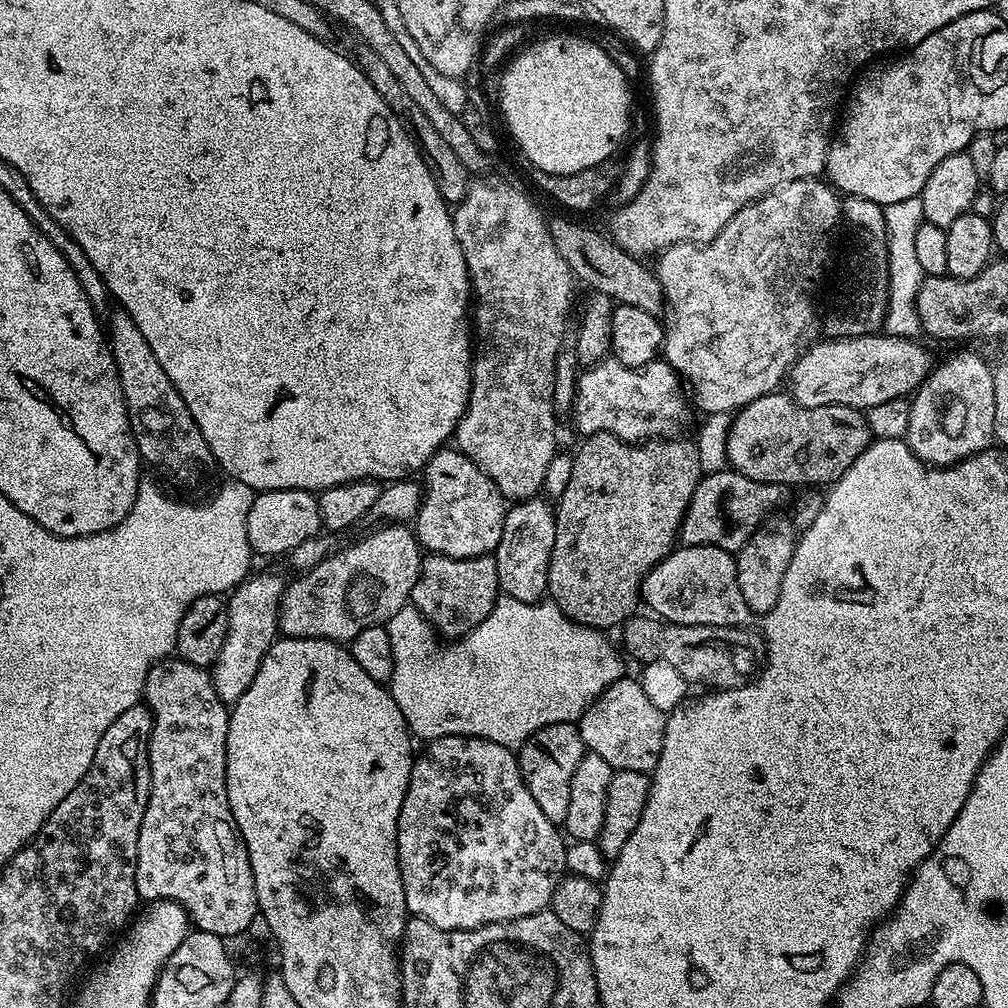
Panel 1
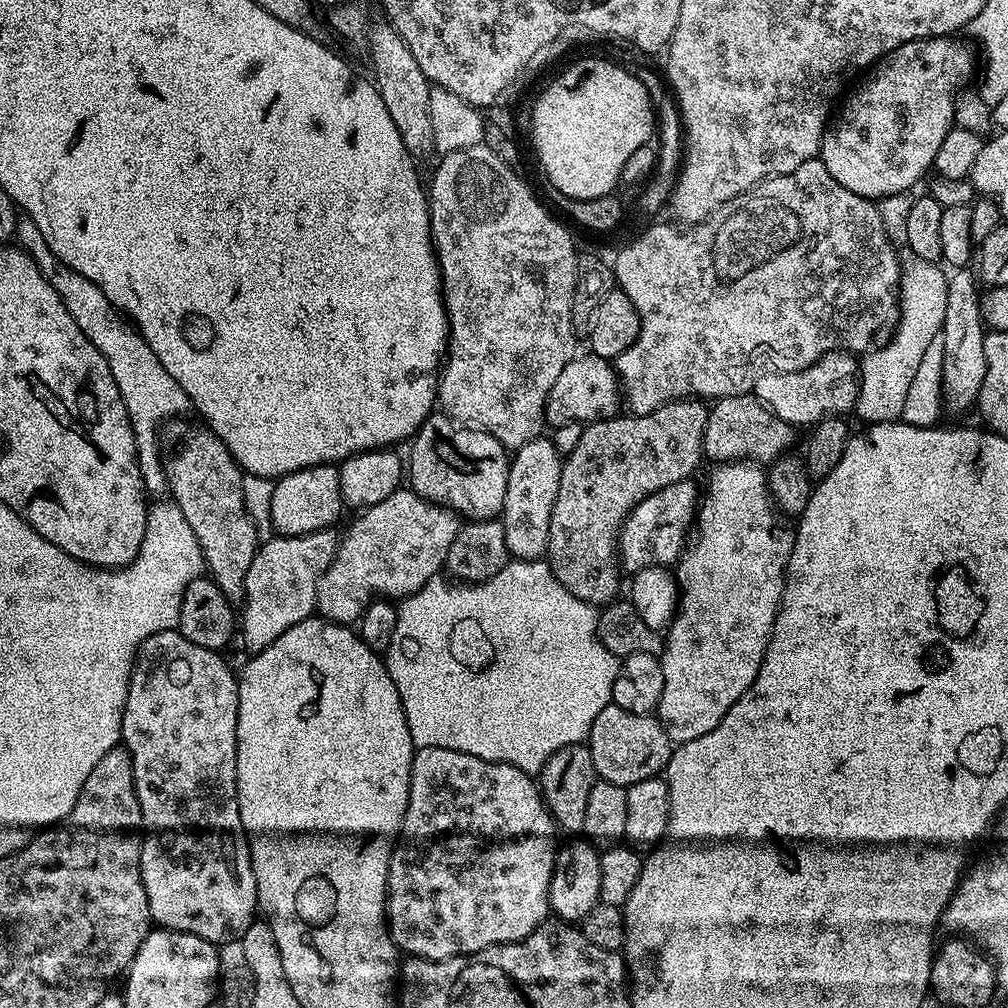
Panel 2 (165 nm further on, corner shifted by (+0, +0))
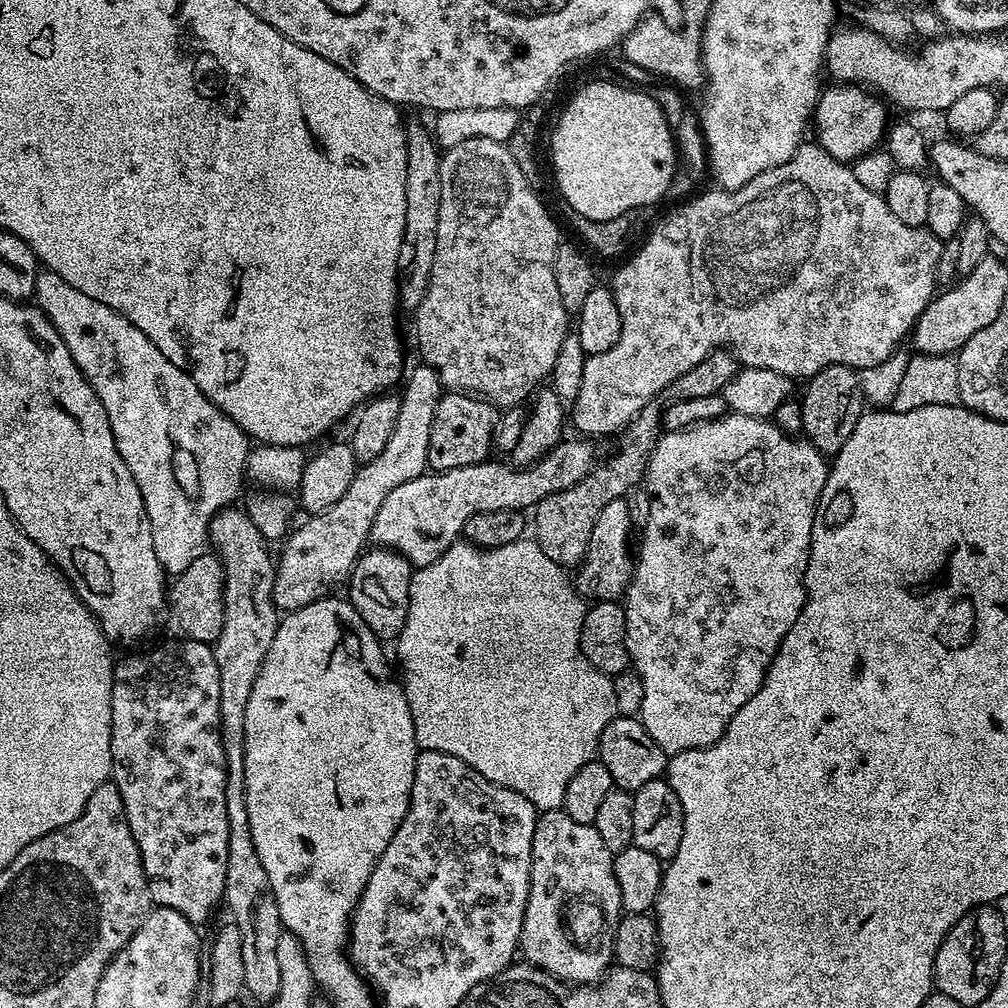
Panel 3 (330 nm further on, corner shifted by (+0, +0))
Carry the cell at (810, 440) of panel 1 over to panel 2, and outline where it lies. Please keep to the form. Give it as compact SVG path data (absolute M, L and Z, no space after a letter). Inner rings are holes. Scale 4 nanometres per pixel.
M755 395L723 396L709 407L704 431L704 456L712 462L751 460L761 466L771 465L785 455L792 444L793 425L782 422L761 404Z

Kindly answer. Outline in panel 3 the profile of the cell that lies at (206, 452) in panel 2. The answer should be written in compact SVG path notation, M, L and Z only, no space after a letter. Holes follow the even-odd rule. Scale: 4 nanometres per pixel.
M229 506L210 522L208 539L215 555L220 557L224 567L224 617L222 618L222 634L218 634L216 643L212 645L212 653L218 662L218 708L220 710L220 733L222 734L222 750L226 754L226 822L230 826L230 838L226 850L226 886L224 887L223 903L228 904L231 923L238 926L238 934L242 934L242 967L244 972L244 992L252 995L260 1003L267 1006L280 993L281 979L278 975L278 938L282 931L278 902L274 902L274 894L270 890L270 878L266 878L266 869L258 859L258 850L254 850L254 838L250 835L250 814L246 814L246 790L244 789L244 754L246 752L246 702L250 700L250 690L254 688L254 678L262 666L262 658L266 658L266 650L270 650L270 642L274 642L274 634L282 619L281 613L272 603L276 565L274 556L267 552L269 541L254 526L243 507Z

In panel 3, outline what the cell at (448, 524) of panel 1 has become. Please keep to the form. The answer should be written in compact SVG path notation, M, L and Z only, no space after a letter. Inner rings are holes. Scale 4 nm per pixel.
M463 392L441 395L434 410L434 422L430 426L428 468L438 473L485 463L491 457L488 455L494 452L497 419L497 409L486 400L473 398Z

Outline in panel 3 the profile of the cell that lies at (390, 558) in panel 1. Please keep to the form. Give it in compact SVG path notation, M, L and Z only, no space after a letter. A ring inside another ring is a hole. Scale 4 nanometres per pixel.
M561 439L543 459L527 466L513 467L511 463L485 462L462 466L435 474L425 474L394 486L378 509L372 523L371 543L378 548L390 548L405 556L413 569L438 562L442 554L461 539L464 524L482 510L532 510L550 494L570 490L597 467L596 448L591 439Z

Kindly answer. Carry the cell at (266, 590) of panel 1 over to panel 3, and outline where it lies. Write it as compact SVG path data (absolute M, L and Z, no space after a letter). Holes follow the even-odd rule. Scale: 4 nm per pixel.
M420 362L417 365L403 381L404 392L399 393L400 409L398 419L394 421L394 434L390 434L382 454L378 454L374 462L357 467L354 482L350 482L346 494L342 494L342 498L338 498L330 510L309 515L308 521L301 528L293 527L283 541L284 549L280 556L278 552L275 561L276 577L272 591L272 603L281 613L287 614L302 606L310 606L310 602L331 597L335 593L332 591L339 584L341 587L351 576L352 568L365 551L372 535L372 523L386 494L390 494L394 486L402 486L402 482L410 482L410 478L425 475L430 426L442 395L442 385L438 374L429 364Z

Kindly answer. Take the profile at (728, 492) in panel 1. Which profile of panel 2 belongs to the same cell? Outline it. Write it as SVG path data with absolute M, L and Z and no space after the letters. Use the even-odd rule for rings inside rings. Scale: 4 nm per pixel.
M691 479L679 480L642 498L624 519L618 541L618 563L625 573L675 565L690 539L698 511L698 488Z

